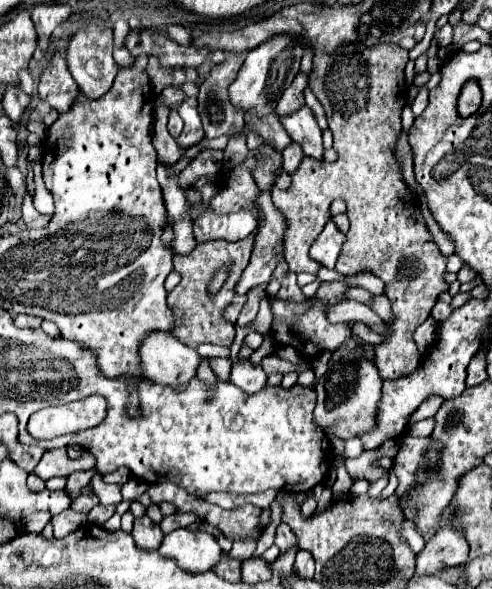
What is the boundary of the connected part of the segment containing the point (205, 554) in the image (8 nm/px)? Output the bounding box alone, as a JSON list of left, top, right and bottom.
[158,529,220,573]

